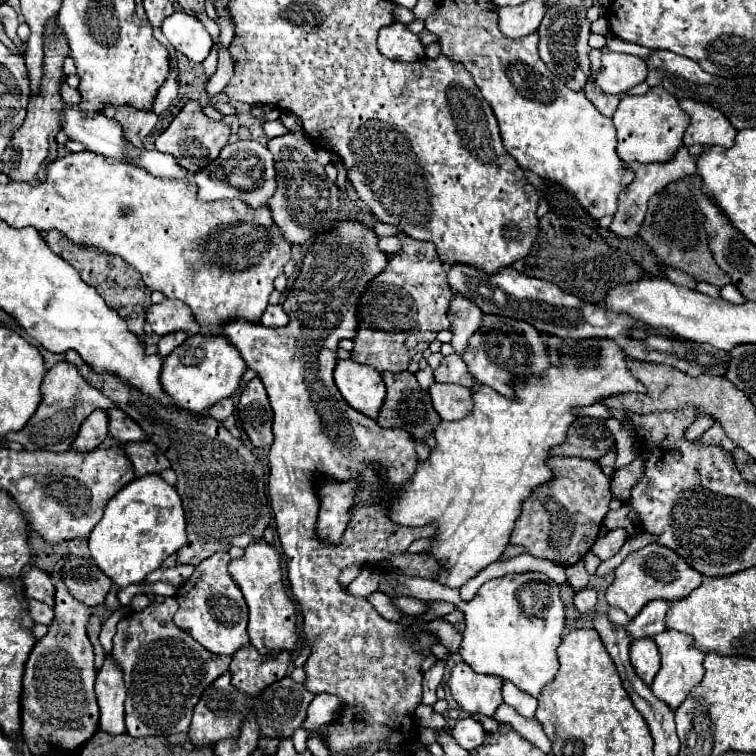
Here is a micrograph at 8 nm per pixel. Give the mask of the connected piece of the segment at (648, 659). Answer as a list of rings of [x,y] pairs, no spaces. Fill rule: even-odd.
[[[652,637],[634,639],[630,645],[630,661],[636,669],[636,675],[646,683],[652,685],[652,679],[656,677],[660,669],[660,653],[656,649],[656,643]]]

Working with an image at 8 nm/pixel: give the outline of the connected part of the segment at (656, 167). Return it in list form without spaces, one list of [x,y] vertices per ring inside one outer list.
[[[680,147],[678,153],[674,155],[672,161],[668,163],[652,163],[652,165],[638,165],[638,163],[632,163],[632,165],[626,165],[626,169],[632,169],[634,171],[634,181],[624,189],[620,191],[620,197],[618,197],[618,211],[612,219],[612,225],[610,229],[622,237],[634,237],[642,225],[642,219],[644,219],[644,213],[646,213],[646,203],[648,199],[660,191],[664,185],[668,185],[670,181],[676,181],[680,177],[686,177],[686,175],[694,175],[696,173],[696,161],[694,157],[688,153],[686,147]]]

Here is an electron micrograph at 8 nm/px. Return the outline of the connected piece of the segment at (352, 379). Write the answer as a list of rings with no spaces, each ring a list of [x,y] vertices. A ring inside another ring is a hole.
[[[352,359],[338,361],[334,369],[334,379],[338,391],[350,407],[364,413],[370,419],[378,417],[378,411],[386,397],[386,387],[382,375],[376,369],[360,365]]]

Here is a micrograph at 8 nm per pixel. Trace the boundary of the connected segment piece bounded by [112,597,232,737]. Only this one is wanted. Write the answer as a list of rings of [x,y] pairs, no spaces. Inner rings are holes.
[[[166,597],[164,603],[150,603],[144,611],[130,613],[118,623],[114,635],[114,661],[124,673],[126,695],[126,733],[132,737],[186,733],[192,709],[202,691],[222,675],[232,657],[220,657],[206,651],[188,633],[172,621],[178,603]]]

